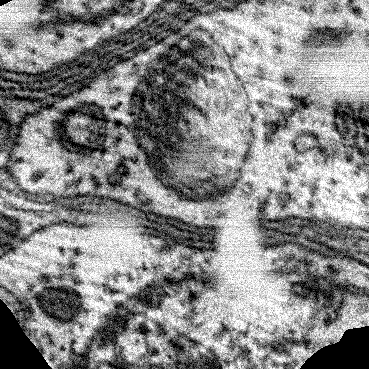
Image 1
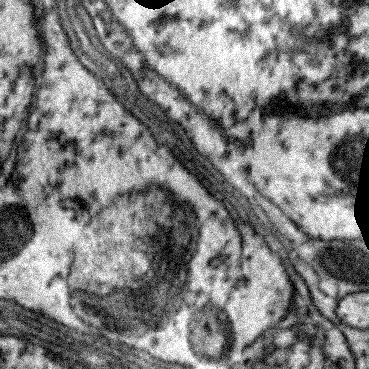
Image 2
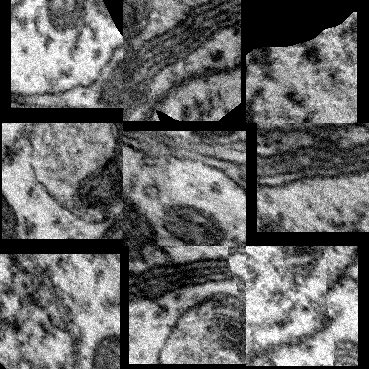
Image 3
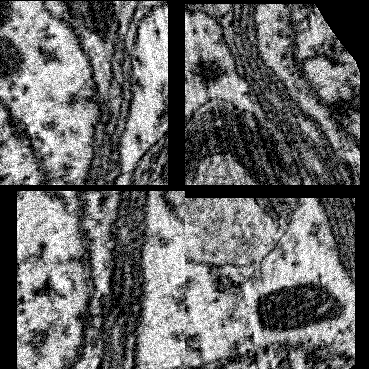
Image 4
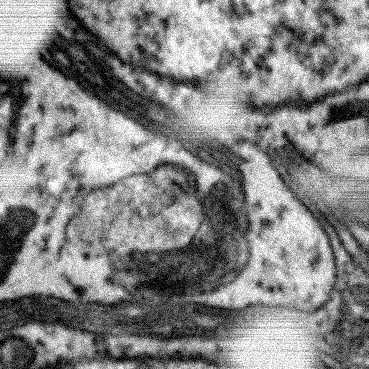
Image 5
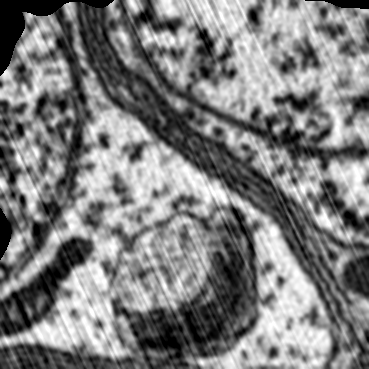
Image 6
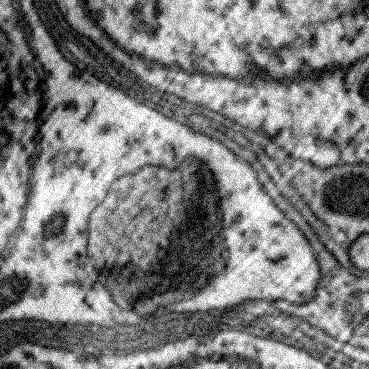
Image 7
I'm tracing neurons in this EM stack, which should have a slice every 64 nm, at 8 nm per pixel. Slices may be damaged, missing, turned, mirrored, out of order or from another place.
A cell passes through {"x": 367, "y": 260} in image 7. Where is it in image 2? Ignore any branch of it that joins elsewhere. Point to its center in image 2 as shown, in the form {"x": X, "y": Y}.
{"x": 362, "y": 310}

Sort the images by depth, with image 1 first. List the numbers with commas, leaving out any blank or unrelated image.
1, 2, 3, 4, 5, 6, 7

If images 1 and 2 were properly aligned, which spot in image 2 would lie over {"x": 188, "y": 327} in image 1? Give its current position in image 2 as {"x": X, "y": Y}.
{"x": 272, "y": 55}

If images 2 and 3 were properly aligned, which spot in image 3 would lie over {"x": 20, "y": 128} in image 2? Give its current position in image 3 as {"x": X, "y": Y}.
{"x": 42, "y": 280}

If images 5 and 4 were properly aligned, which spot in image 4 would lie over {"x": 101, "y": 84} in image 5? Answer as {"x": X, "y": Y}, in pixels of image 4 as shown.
{"x": 125, "y": 300}

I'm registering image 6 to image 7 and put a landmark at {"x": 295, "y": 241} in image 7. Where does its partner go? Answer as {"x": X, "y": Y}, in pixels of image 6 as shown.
{"x": 314, "y": 307}

